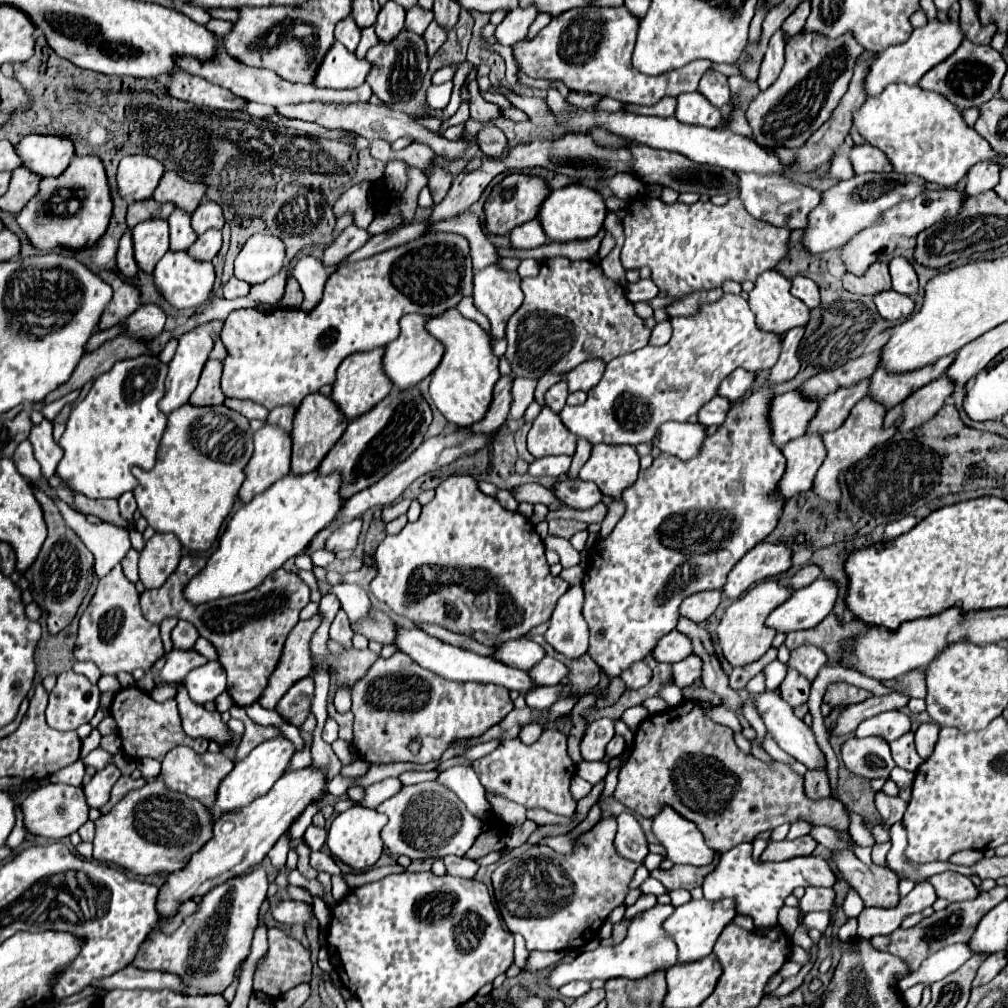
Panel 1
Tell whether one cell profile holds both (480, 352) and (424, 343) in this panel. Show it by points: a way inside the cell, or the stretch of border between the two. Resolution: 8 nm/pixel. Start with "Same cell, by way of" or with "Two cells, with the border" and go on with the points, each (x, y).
Two cells, with the border (431, 317), (431, 320), (426, 324), (426, 328), (434, 338), (437, 338), (445, 346), (444, 357), (431, 376)

